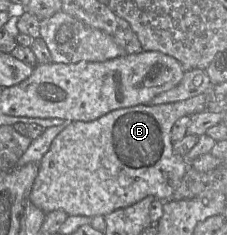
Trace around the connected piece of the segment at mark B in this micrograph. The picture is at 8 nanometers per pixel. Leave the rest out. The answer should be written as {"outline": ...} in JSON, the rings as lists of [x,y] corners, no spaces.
{"outline":[[[210,91],[208,93],[202,93],[189,99],[173,103],[156,106],[137,105],[134,107],[113,110],[90,122],[72,121],[55,137],[55,139],[51,143],[49,150],[45,153],[45,155],[39,162],[38,174],[30,192],[30,201],[45,214],[55,210],[62,210],[66,212],[68,216],[80,215],[92,218],[98,215],[106,216],[107,214],[117,209],[131,206],[147,196],[154,196],[157,200],[160,200],[162,202],[171,199],[174,191],[181,183],[184,174],[189,168],[189,164],[186,163],[186,158],[176,155],[173,152],[173,142],[171,140],[172,126],[179,118],[183,116],[192,116],[196,113],[205,111],[207,109],[209,101]]]}

